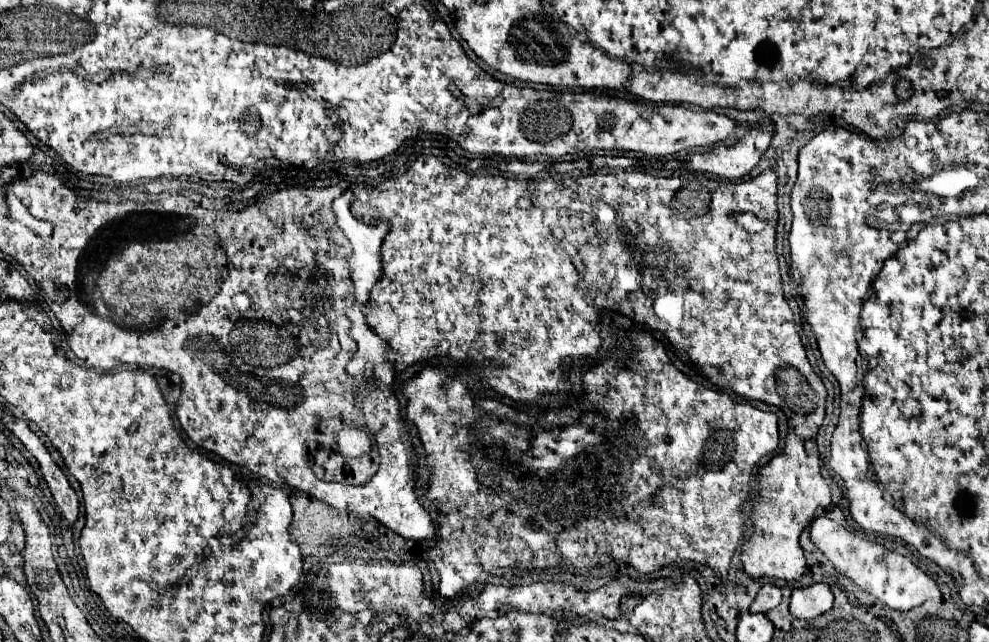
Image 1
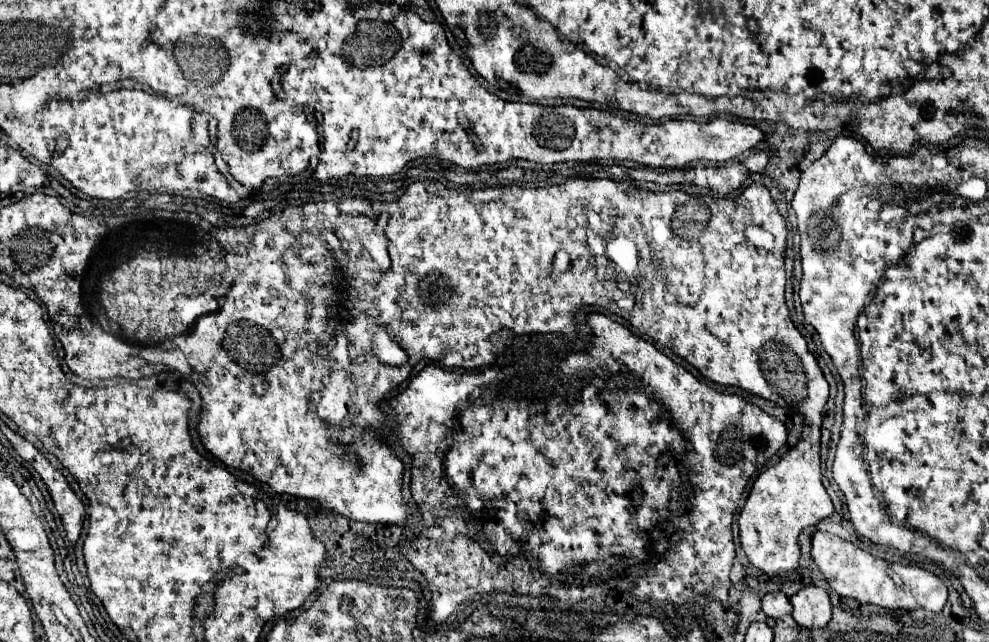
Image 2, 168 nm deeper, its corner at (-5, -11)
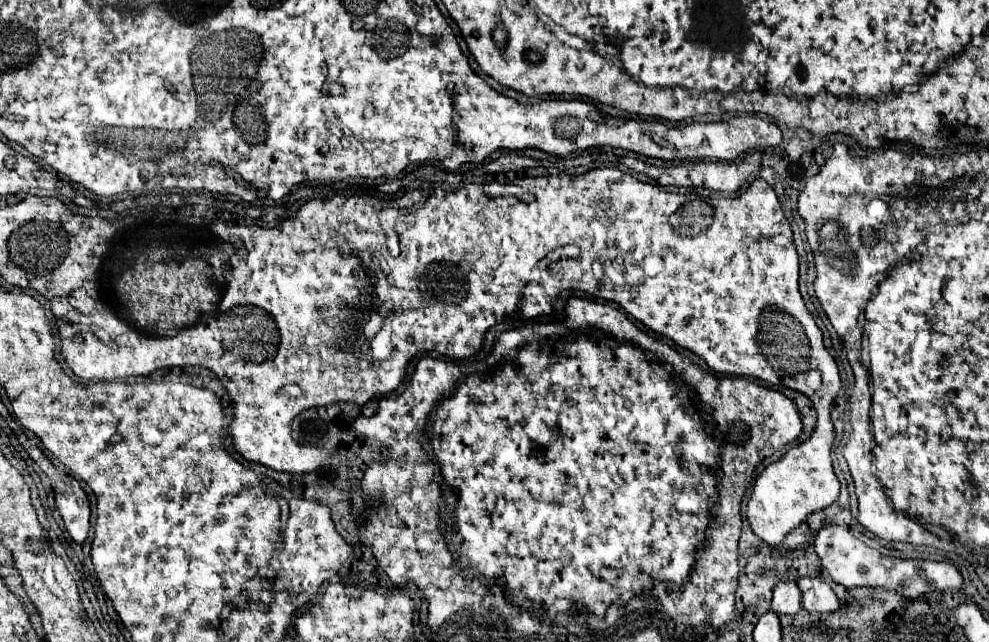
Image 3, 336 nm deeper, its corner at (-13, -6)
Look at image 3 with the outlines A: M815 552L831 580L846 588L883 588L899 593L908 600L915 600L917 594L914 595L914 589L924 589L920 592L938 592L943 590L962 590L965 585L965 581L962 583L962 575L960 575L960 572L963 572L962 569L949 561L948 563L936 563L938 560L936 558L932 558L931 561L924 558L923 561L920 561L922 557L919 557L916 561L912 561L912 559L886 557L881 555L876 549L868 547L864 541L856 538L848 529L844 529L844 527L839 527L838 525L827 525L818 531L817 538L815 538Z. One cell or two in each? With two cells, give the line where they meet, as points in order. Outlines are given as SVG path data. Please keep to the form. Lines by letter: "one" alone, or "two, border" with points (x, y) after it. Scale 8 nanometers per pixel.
A: one

